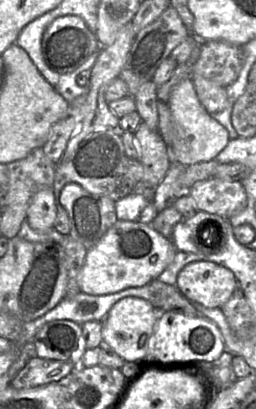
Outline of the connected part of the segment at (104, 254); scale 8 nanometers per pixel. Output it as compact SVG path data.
M118 220L99 241L87 250L84 264L77 276L80 292L106 295L130 287L142 287L158 276L176 255L173 243L149 224Z

